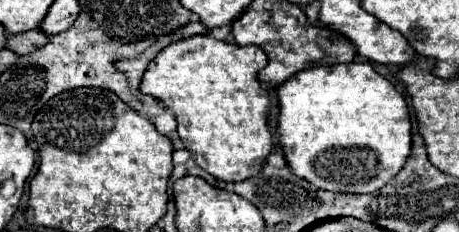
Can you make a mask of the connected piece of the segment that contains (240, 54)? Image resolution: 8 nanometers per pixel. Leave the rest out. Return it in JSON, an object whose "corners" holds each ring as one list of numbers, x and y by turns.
{"corners":[[209,34,191,36,169,44,157,54,143,76,141,92,163,100,163,104,175,114,179,138,203,170,225,182,241,182,259,174,267,156,275,150,273,134,267,124,271,98,257,78,259,70,267,66,267,60,267,54,259,46,237,46,221,42]]}

